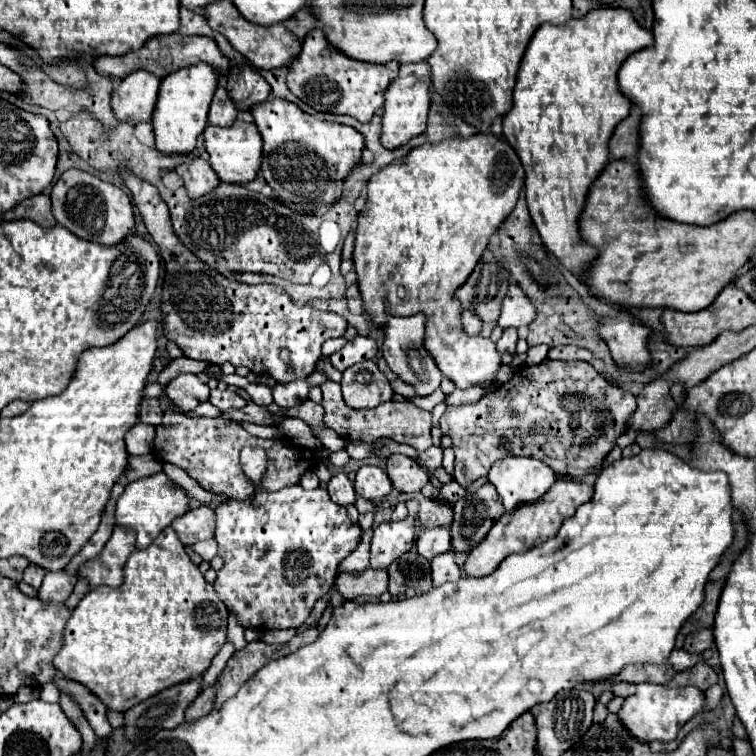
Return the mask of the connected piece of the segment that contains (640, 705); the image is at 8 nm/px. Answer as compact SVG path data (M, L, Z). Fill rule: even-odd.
M639 684L637 692L629 698L625 698L621 710L617 716L621 722L625 722L627 730L639 740L639 742L671 742L677 738L679 730L703 710L705 706L705 696L701 690L695 686L685 686L685 688L667 688L661 684Z

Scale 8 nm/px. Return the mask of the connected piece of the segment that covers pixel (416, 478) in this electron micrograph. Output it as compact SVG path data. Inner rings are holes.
M391 454L387 458L387 474L393 488L399 492L419 492L429 482L423 468L403 454Z

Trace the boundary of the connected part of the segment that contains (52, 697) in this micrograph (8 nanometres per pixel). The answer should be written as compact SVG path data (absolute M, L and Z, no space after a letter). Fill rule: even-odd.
M46 683L42 685L40 698L46 702L59 703L60 693L53 684Z

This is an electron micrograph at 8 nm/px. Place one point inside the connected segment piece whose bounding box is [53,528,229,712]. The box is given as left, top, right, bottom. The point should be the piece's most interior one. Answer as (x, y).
(165, 624)

